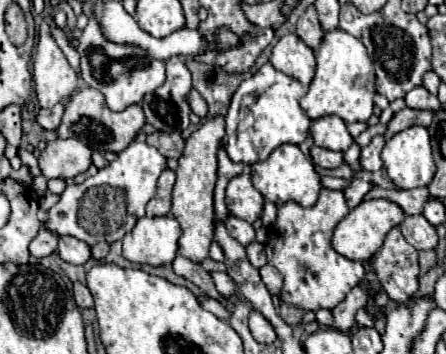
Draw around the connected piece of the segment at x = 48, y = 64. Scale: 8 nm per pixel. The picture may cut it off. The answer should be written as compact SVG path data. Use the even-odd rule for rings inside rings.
M48 22L40 24L32 72L36 98L42 108L52 108L58 102L66 102L78 88L76 72L54 42Z

